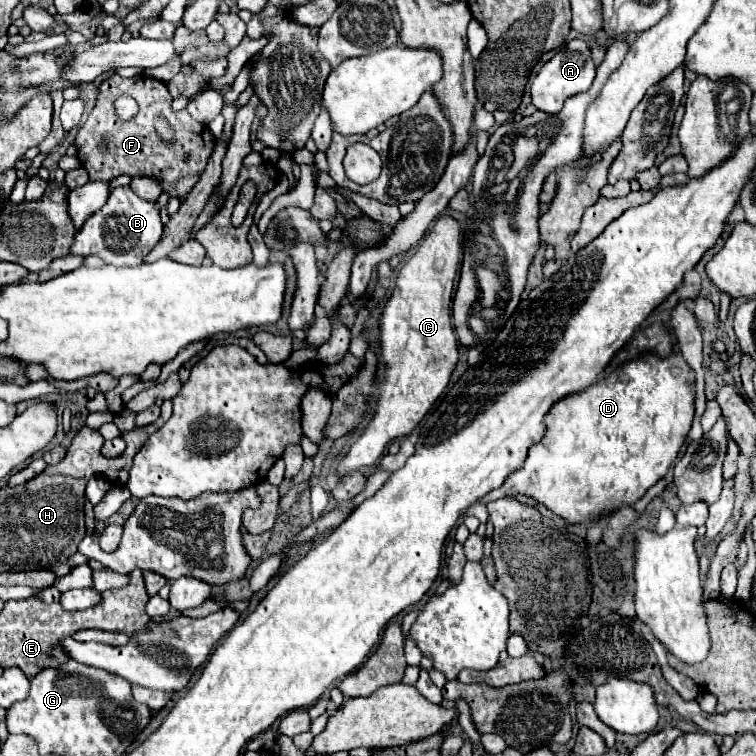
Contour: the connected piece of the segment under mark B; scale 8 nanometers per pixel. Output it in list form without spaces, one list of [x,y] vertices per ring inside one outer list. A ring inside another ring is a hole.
[[[116,187],[108,201],[86,219],[86,225],[76,233],[76,241],[72,247],[74,255],[98,255],[110,265],[118,267],[136,267],[142,263],[144,255],[158,243],[162,237],[162,221],[160,209],[156,201],[144,201],[134,195],[130,187]]]

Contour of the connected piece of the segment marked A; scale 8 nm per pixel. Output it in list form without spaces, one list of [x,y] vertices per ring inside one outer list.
[[[572,39],[570,43],[566,43],[542,69],[540,73],[534,77],[532,81],[532,89],[530,89],[530,95],[532,95],[532,105],[538,109],[538,111],[544,111],[544,113],[558,113],[562,109],[562,103],[572,97],[572,95],[578,95],[582,91],[588,91],[592,81],[596,77],[596,67],[592,63],[592,57],[590,57],[590,49],[588,45],[582,41],[582,39]]]

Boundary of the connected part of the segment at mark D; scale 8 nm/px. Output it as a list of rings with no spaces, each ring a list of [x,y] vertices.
[[[672,353],[666,359],[660,359],[656,355],[642,355],[636,361],[624,363],[620,367],[620,371],[614,371],[610,377],[604,377],[604,379],[596,381],[594,387],[588,387],[586,391],[582,391],[578,395],[570,395],[570,397],[558,401],[550,409],[550,413],[544,419],[544,423],[546,423],[546,435],[544,435],[544,439],[540,439],[538,443],[534,443],[530,447],[530,453],[528,453],[528,459],[526,459],[524,467],[518,469],[518,471],[514,471],[514,475],[510,475],[500,489],[504,489],[504,495],[526,495],[526,497],[542,503],[554,515],[562,517],[570,525],[588,523],[588,521],[600,519],[602,515],[612,515],[620,505],[632,505],[632,503],[636,503],[658,479],[662,479],[668,473],[670,465],[678,457],[678,453],[680,453],[680,449],[682,449],[682,445],[684,445],[684,441],[686,441],[686,437],[690,433],[692,419],[694,419],[694,383],[696,383],[694,381],[694,371],[682,359],[680,353]]]

